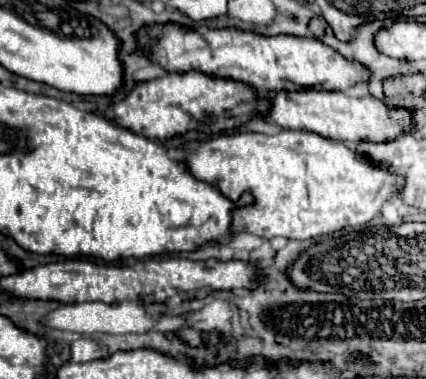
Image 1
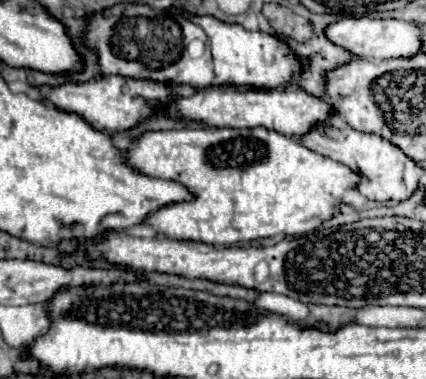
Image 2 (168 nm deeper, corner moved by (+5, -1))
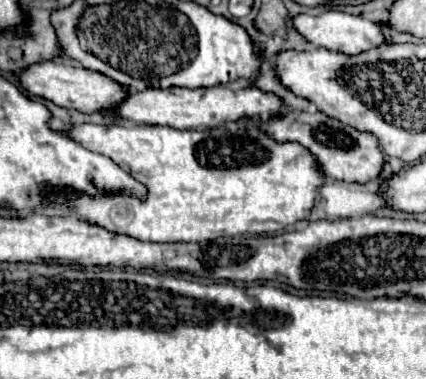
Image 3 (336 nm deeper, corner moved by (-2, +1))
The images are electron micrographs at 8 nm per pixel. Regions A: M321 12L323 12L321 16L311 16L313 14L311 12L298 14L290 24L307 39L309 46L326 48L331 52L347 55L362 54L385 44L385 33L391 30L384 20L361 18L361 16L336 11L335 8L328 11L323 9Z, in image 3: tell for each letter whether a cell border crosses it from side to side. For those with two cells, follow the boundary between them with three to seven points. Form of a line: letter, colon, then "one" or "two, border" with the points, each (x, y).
A: one

